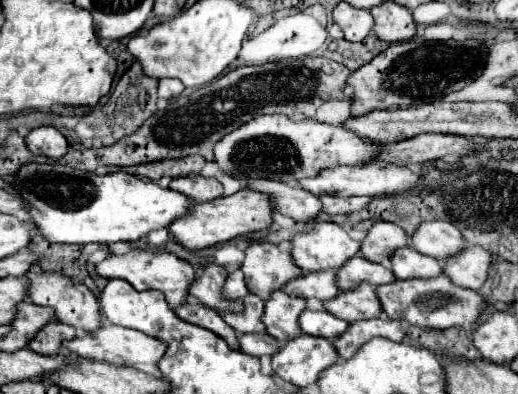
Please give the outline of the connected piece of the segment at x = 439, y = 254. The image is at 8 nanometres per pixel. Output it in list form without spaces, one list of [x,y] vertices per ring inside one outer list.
[[[433,220],[433,222],[421,222],[411,236],[413,250],[433,256],[437,260],[447,260],[449,256],[461,252],[461,248],[467,246],[467,242],[461,238],[461,232],[445,220]]]

